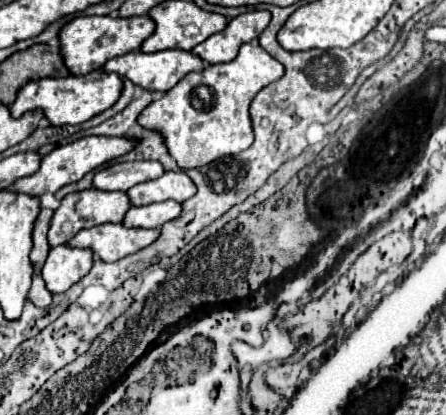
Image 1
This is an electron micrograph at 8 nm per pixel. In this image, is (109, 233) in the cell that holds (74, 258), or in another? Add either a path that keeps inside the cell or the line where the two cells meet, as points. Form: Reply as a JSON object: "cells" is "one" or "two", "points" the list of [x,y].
{"cells":"two","points":[[69,244],[71,247],[76,247],[79,249],[92,249],[95,258]]}

